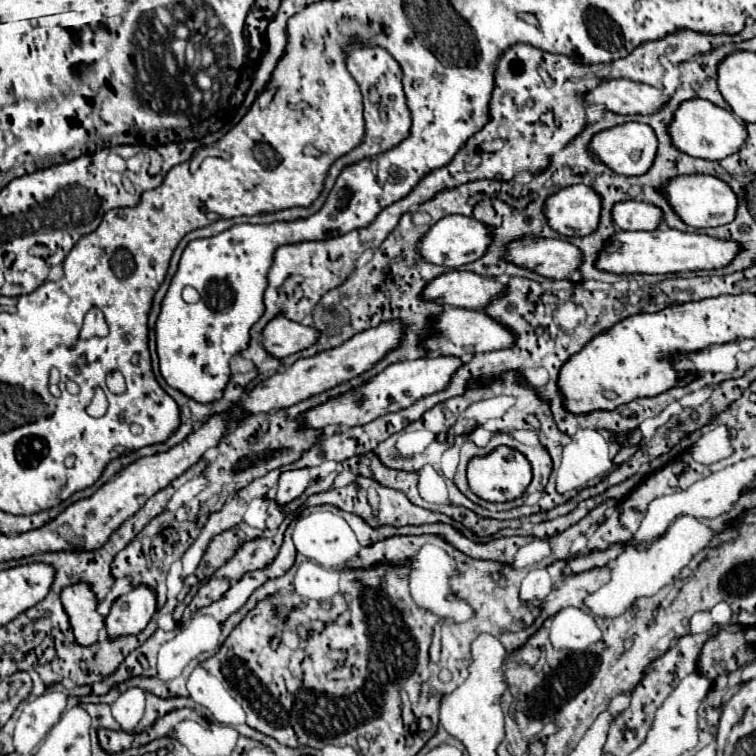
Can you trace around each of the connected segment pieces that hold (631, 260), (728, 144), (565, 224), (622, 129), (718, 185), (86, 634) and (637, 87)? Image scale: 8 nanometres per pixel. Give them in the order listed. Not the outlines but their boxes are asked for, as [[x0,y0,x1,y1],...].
[[597,230,741,274],[669,98,747,160],[545,184,599,236],[591,122,657,176],[663,174,737,228],[61,584,105,646],[587,80,667,114]]

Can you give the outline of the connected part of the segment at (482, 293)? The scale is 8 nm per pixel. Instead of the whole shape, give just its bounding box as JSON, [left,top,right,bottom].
[423,270,505,310]

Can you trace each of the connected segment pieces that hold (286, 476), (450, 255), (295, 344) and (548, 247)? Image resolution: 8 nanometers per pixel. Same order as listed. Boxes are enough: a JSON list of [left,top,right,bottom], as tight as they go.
[[275,468,309,506],[419,214,493,268],[263,316,319,358],[509,238,583,278]]

